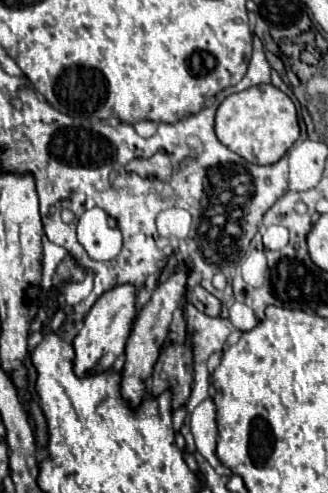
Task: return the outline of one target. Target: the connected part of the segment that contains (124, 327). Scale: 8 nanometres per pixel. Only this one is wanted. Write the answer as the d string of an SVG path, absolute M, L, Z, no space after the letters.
M131 284L115 286L115 288L107 290L87 312L83 326L79 328L79 332L73 338L73 350L75 350L73 372L79 378L89 376L89 374L107 372L113 366L113 362L125 352L125 342L131 334L131 326L133 326L133 318L135 318L135 292L137 290Z

